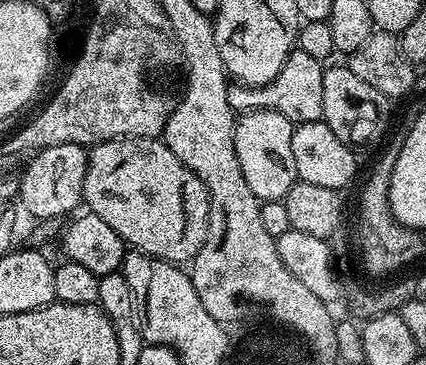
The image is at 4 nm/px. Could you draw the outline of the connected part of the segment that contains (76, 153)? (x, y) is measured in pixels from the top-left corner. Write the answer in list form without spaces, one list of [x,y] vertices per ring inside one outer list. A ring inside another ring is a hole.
[[[75,144],[45,146],[30,158],[33,159],[26,164],[25,171],[22,169],[19,174],[19,202],[25,205],[26,212],[34,214],[37,220],[57,220],[60,214],[72,215],[72,210],[83,202],[86,147]]]

